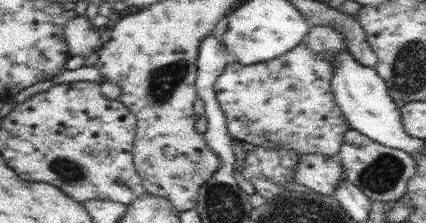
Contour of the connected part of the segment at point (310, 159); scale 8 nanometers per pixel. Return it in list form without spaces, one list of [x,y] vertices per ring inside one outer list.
[[[322,154],[299,155],[293,183],[305,186],[311,191],[333,196],[339,182],[346,177],[343,166],[337,158],[329,158]]]

